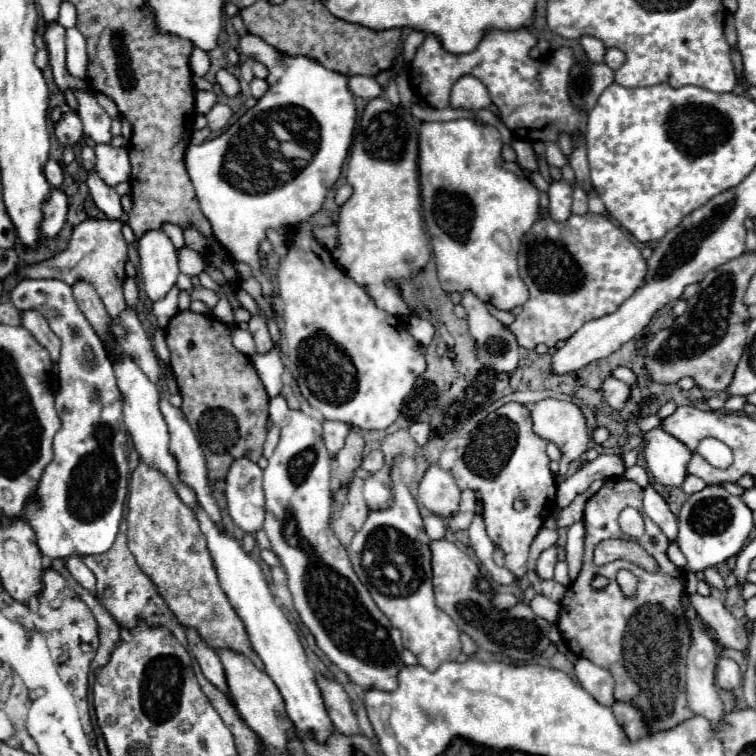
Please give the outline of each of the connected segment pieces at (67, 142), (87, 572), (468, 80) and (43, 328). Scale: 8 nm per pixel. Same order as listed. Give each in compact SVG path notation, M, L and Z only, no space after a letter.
M68 112L62 116L62 120L56 124L56 136L60 138L60 142L64 144L64 158L62 162L64 164L70 164L74 160L74 154L72 154L72 146L80 142L82 138L82 122L78 118L78 114L74 112Z
M70 556L70 558L66 560L66 566L68 566L70 574L76 578L76 582L78 582L82 588L86 588L88 592L94 594L96 578L94 578L92 570L82 562L82 558L80 558L80 556Z
M462 76L452 86L452 94L450 94L450 106L452 108L478 110L478 108L488 108L490 104L492 102L490 102L488 90L474 76Z
M26 310L22 314L22 326L26 330L30 330L30 334L50 352L52 362L58 362L58 358L60 358L60 338L50 330L44 316L36 310Z

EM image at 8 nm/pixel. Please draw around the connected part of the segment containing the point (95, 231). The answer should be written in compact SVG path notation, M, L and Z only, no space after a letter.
M88 218L74 228L72 238L62 252L58 252L56 256L44 262L22 266L18 274L22 278L58 278L70 286L76 284L76 280L88 280L96 288L98 296L102 298L108 314L116 318L126 308L126 302L122 296L122 284L126 280L126 272L124 272L126 260L128 260L128 248L122 238L122 222L108 220L108 218L104 220Z

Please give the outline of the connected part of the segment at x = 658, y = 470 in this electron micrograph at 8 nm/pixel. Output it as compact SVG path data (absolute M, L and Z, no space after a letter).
M662 428L646 432L644 438L648 470L652 472L656 482L664 486L680 486L688 476L686 466L688 460L692 460L692 450Z

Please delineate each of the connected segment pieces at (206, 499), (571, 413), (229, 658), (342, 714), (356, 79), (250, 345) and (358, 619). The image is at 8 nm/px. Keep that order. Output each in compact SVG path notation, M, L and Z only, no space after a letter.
M160 394L160 412L162 412L162 416L164 416L166 424L168 424L168 432L170 432L170 450L172 450L172 454L174 454L176 460L178 460L178 468L180 468L180 478L182 478L182 482L186 482L188 486L194 488L200 506L202 506L202 508L210 514L210 518L222 528L220 510L218 510L218 504L216 504L216 500L214 500L214 496L210 494L210 488L208 488L206 460L204 460L202 448L200 448L200 444L198 444L198 440L196 440L196 434L192 432L190 424L186 422L184 414L180 412L180 408L174 408L174 406L168 402L168 398L166 398L164 394Z
M546 398L532 408L534 432L562 450L558 474L566 476L568 464L588 450L586 444L586 416L580 406L570 400Z
M218 650L218 656L220 656L222 666L226 670L226 680L228 680L228 690L230 690L232 704L236 706L242 720L260 736L260 740L266 746L272 746L280 752L286 752L288 742L292 740L292 736L296 738L298 732L296 732L296 726L292 724L292 720L286 714L284 698L280 696L280 690L276 688L272 678L266 672L258 670L246 656L242 656L234 650Z
M324 674L316 676L316 684L322 692L322 700L324 700L324 706L328 710L328 716L330 716L334 728L342 734L360 734L356 714L352 710L350 698L344 692L342 684Z
M348 76L348 90L360 98L378 98L382 94L382 86L372 76Z
M236 328L236 332L232 332L232 344L236 344L236 348L240 348L240 352L244 352L246 356L254 356L254 340L252 334L248 330Z
M300 410L292 412L292 418L280 432L280 442L268 460L268 468L264 470L264 494L266 494L264 532L272 544L272 552L282 560L282 566L288 574L288 588L294 598L294 608L300 614L302 622L316 636L320 650L340 670L344 670L350 676L350 680L362 688L362 692L368 692L372 688L384 692L396 690L398 672L400 668L404 668L400 632L378 610L368 590L354 574L344 546L338 542L338 538L330 528L330 508L332 508L330 454L324 448L322 422L306 416Z

